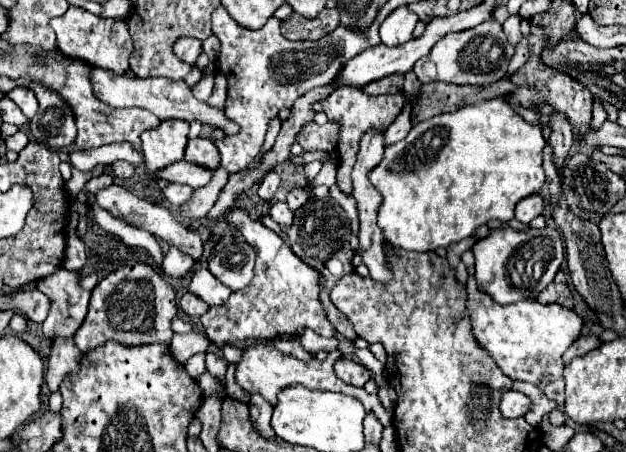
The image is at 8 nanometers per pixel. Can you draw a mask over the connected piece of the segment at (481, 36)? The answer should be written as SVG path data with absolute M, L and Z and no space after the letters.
M491 17L473 29L459 31L441 39L431 49L431 55L421 57L421 61L415 63L413 73L417 75L421 83L443 81L443 83L455 83L455 85L491 85L505 77L511 57L513 57L513 45L507 41L507 35L503 33L501 23L497 23Z

